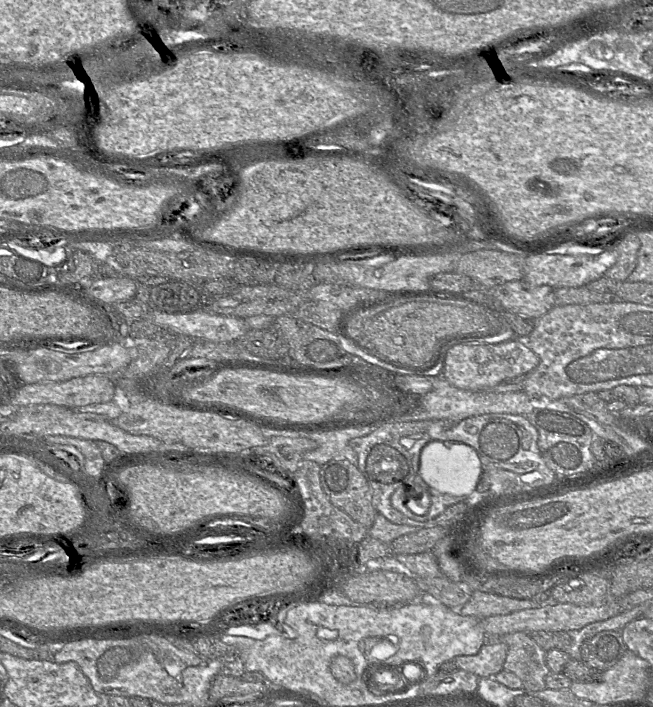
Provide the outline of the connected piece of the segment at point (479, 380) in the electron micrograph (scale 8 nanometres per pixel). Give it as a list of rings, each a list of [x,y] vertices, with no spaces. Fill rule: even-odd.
[[[482,339],[468,340],[445,350],[442,376],[459,389],[486,391],[506,379],[527,374],[538,364],[539,357],[525,344],[524,339],[500,343],[485,343]]]

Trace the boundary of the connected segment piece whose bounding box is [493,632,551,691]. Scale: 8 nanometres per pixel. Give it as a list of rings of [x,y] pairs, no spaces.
[[[514,632],[493,639],[508,646],[504,669],[514,673],[530,691],[546,689],[546,677],[551,673],[546,664],[546,651],[528,633]]]

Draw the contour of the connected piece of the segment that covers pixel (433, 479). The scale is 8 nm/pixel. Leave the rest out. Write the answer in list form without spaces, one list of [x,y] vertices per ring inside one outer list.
[[[432,441],[420,453],[419,474],[431,488],[452,496],[467,496],[475,490],[482,475],[482,465],[471,446],[459,442]]]

